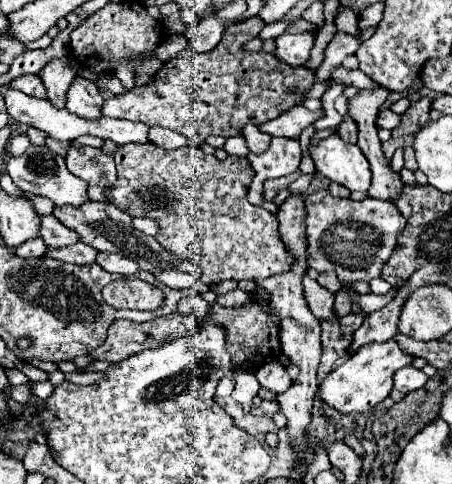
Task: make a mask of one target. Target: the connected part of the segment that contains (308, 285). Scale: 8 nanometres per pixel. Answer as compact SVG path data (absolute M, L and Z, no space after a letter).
M303 276L303 286L305 286L305 298L309 302L311 312L319 320L335 318L335 312L333 312L333 294L327 288L323 288L317 280L311 280L309 276Z

